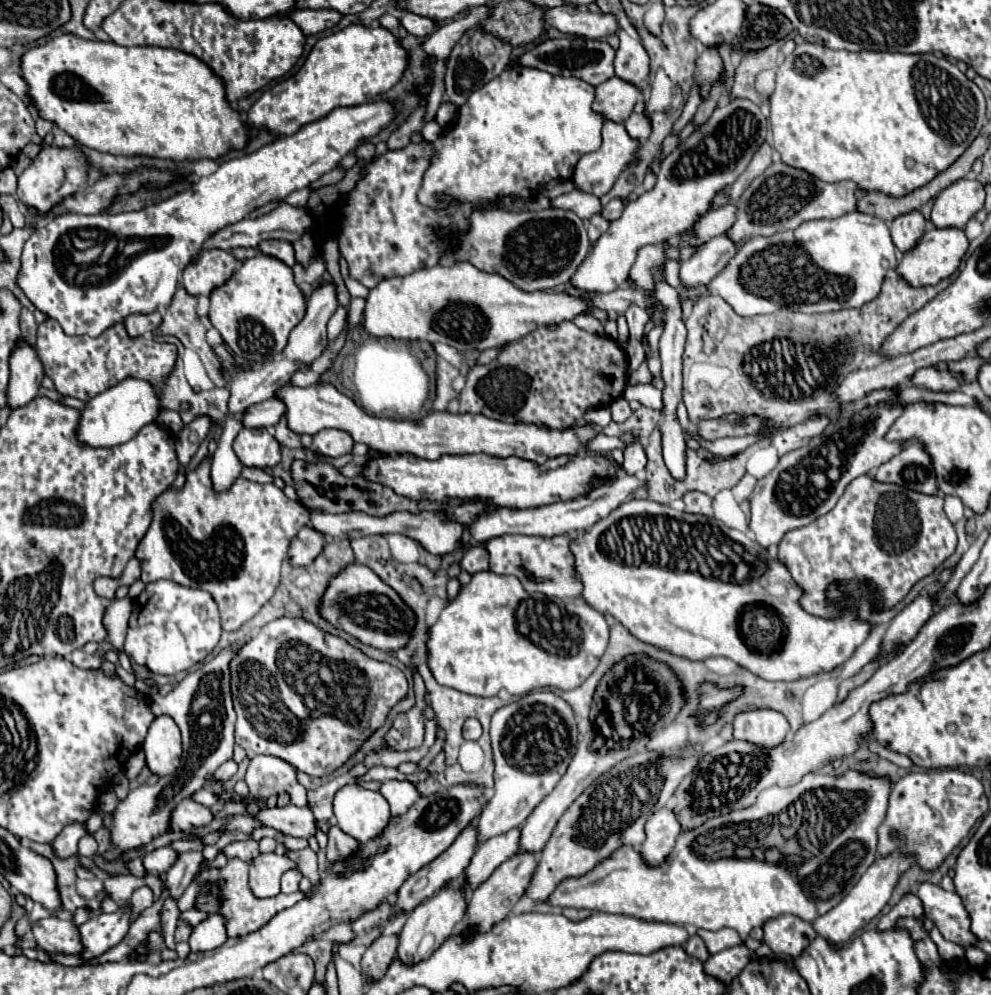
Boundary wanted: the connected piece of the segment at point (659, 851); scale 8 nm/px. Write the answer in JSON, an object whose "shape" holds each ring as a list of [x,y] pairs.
{"shape":[[[663,807],[649,817],[645,833],[647,839],[639,849],[643,859],[647,859],[647,863],[663,863],[681,833],[681,823],[677,821],[677,815],[671,809]]]}

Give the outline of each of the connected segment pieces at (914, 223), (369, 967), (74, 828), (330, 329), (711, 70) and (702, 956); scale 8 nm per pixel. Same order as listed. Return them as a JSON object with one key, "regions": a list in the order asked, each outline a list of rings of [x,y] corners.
{"regions":[[[[911,211],[911,213],[895,217],[889,223],[889,229],[891,229],[891,237],[893,237],[895,247],[905,253],[925,233],[925,219],[923,219],[921,211]]],[[[379,935],[369,945],[369,949],[361,959],[361,973],[367,979],[381,979],[389,963],[397,955],[397,945],[399,945],[399,935]]],[[[71,823],[71,825],[67,825],[57,835],[57,839],[51,843],[55,855],[59,855],[59,857],[71,857],[73,853],[77,853],[77,843],[85,835],[89,835],[89,833],[87,833],[87,827],[83,823]]],[[[339,305],[333,317],[327,324],[327,337],[329,341],[334,341],[342,332],[347,318],[348,309]]],[[[707,47],[707,49],[699,55],[697,71],[699,71],[697,81],[701,83],[701,95],[703,95],[703,99],[705,99],[707,93],[709,93],[709,89],[711,89],[711,85],[713,85],[713,83],[721,77],[721,73],[723,73],[723,61],[721,61],[721,57],[719,57],[719,53],[717,53],[715,47]]],[[[693,935],[693,937],[689,937],[689,941],[685,943],[685,951],[687,951],[691,957],[699,959],[699,961],[705,961],[705,959],[709,957],[709,953],[707,953],[707,947],[705,947],[705,943],[703,943],[703,939],[701,939],[699,935]]]]}

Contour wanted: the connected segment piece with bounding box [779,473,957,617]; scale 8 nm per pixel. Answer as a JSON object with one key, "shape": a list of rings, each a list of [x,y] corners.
{"shape":[[[865,473],[845,489],[837,505],[827,515],[821,515],[805,527],[787,531],[779,543],[779,559],[787,565],[795,583],[799,583],[805,591],[799,601],[801,607],[811,615],[835,617],[839,615],[839,609],[825,595],[829,583],[841,579],[845,583],[841,589],[853,597],[859,597],[863,595],[859,589],[859,581],[865,581],[869,587],[883,591],[883,607],[893,607],[909,593],[909,589],[919,579],[931,575],[937,567],[941,567],[943,561],[953,555],[955,547],[957,535],[953,523],[943,511],[941,497],[923,495],[919,491],[895,483],[881,483],[875,481],[869,473]]]}

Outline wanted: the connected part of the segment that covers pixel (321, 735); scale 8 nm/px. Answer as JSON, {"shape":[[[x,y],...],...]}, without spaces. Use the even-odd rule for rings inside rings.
{"shape":[[[275,619],[267,623],[235,653],[229,669],[237,713],[237,745],[247,753],[275,755],[313,777],[329,775],[341,767],[369,733],[385,723],[387,711],[407,693],[407,679],[397,667],[369,659],[345,639],[323,633],[303,619]]]}

